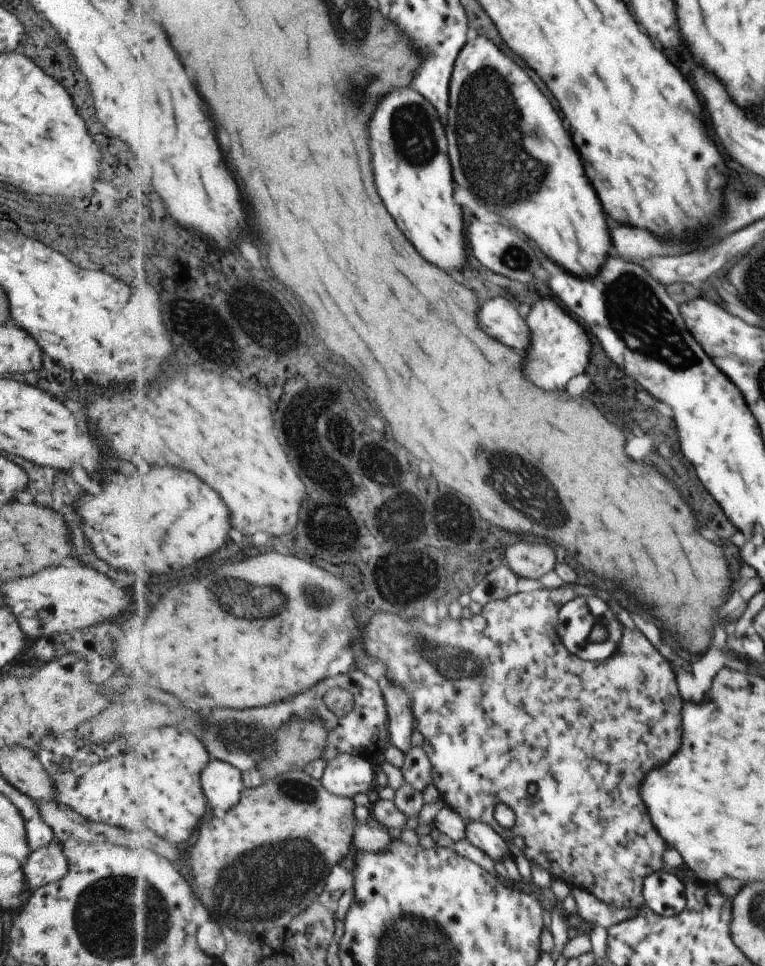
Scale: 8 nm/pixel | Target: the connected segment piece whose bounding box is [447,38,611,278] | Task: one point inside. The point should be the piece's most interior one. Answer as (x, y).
(510, 148)

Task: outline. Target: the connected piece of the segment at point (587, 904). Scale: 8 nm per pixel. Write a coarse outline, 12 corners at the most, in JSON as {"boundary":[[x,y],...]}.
{"boundary":[[572,887],[579,916],[605,929],[639,912],[609,906],[587,889]]}

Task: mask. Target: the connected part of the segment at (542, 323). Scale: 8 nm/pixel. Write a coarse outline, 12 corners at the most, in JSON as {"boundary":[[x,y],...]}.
{"boundary":[[553,298],[527,316],[525,374],[561,390],[591,362],[587,330]]}

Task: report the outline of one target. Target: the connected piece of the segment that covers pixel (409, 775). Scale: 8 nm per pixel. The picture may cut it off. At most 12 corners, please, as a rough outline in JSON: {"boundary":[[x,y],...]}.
{"boundary":[[422,745],[405,753],[401,770],[423,793],[433,783],[432,762]]}

